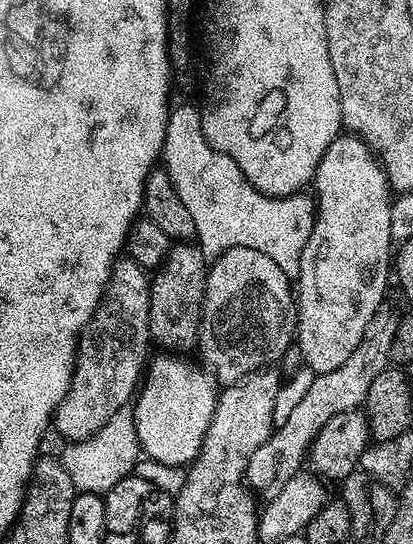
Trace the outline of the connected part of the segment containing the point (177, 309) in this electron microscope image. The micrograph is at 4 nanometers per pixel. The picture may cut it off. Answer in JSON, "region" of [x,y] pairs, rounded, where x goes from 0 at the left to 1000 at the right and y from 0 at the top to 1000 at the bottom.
{"region":[[[431,445],[414,454],[363,518],[363,621],[412,651],[460,651],[479,638],[489,564],[499,539],[504,474],[470,445]]]}

